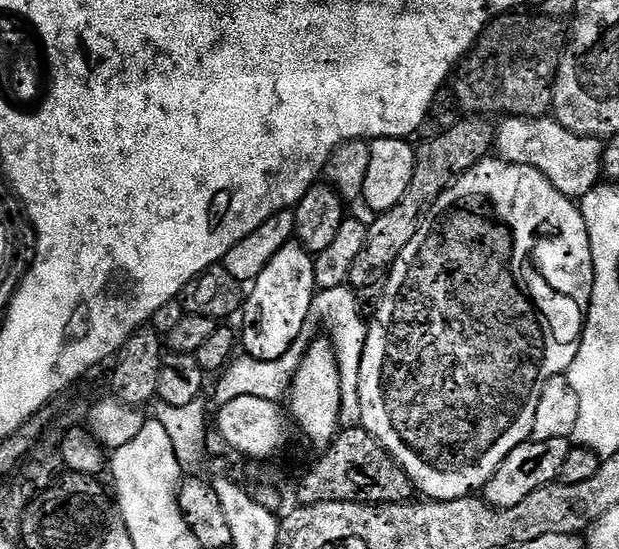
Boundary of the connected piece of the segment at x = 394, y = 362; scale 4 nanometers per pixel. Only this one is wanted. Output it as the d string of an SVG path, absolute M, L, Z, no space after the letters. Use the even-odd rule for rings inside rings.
M497 159L497 160L480 160L480 161L479 161L479 163L478 163L478 164L477 164L477 165L476 165L476 166L475 166L475 167L474 167L474 168L472 168L472 169L471 169L471 170L467 170L467 171L466 171L466 172L465 172L465 173L464 173L464 174L463 174L463 175L462 175L462 176L458 176L458 177L457 177L457 179L456 179L456 180L454 180L454 181L453 181L453 183L452 183L452 184L450 184L450 185L449 185L449 187L448 187L448 188L446 188L446 190L445 190L445 192L444 192L444 193L443 193L443 194L442 194L442 195L441 195L441 196L440 196L440 197L439 197L439 198L438 198L438 199L437 199L437 201L435 201L435 203L434 203L434 204L433 204L433 205L432 205L432 206L430 206L430 208L429 208L429 210L428 210L428 212L426 212L426 213L425 213L425 215L424 215L424 217L423 217L423 219L422 219L422 222L421 222L421 224L420 224L420 225L419 225L419 227L418 227L418 228L417 228L417 233L416 233L416 234L415 234L415 238L411 238L411 242L407 242L407 246L406 246L406 247L405 247L405 248L404 248L404 250L403 250L403 251L402 251L402 252L401 252L401 253L400 253L400 254L399 254L399 258L398 258L398 259L397 259L397 260L396 260L396 262L394 262L394 263L393 263L393 266L392 266L392 268L390 268L390 269L389 269L389 271L388 271L388 273L387 273L387 279L386 279L386 280L385 280L385 281L384 281L384 284L383 284L383 289L384 289L384 288L385 288L385 293L383 293L383 294L382 294L382 296L379 296L379 302L380 302L380 304L381 304L381 318L380 318L380 326L381 326L381 328L369 328L369 333L368 333L368 334L367 334L367 338L366 338L366 340L365 340L365 349L364 349L364 350L363 350L363 354L362 354L362 360L361 360L361 369L359 369L359 371L358 371L358 392L359 392L359 405L361 405L361 406L362 406L362 420L361 420L361 425L360 425L360 427L362 427L362 428L364 428L364 429L365 429L365 431L366 431L366 432L368 432L368 433L369 433L369 435L370 435L370 436L373 436L373 437L374 437L374 438L375 438L375 439L376 439L376 440L377 440L377 441L378 441L378 442L379 442L379 443L381 443L381 445L382 445L382 447L384 447L384 448L385 448L385 451L386 451L386 452L388 452L388 453L389 453L389 455L390 455L390 456L392 456L392 458L393 458L393 461L395 461L395 463L397 463L397 466L398 466L398 468L400 468L400 469L401 469L401 471L402 471L402 473L404 473L404 475L405 475L405 476L406 476L406 477L408 477L408 479L409 479L409 476L410 476L410 478L411 478L411 479L413 479L413 484L414 484L414 486L415 486L415 487L417 487L417 488L418 488L418 490L419 490L419 491L421 491L421 492L422 492L422 494L423 494L423 495L425 495L425 496L422 496L422 497L425 497L425 498L428 498L428 499L429 499L429 500L430 500L430 501L435 501L435 500L458 500L458 499L459 499L459 498L463 498L463 497L464 497L464 496L468 496L468 495L470 495L470 494L473 494L473 493L476 493L476 492L477 492L477 491L478 491L478 490L481 490L481 489L484 489L484 487L485 487L485 483L487 483L487 481L488 481L488 480L489 480L489 479L491 479L491 478L492 478L492 477L493 477L493 475L494 475L494 474L495 474L495 470L496 470L496 469L497 469L497 468L498 468L498 467L499 467L499 466L500 466L500 465L501 465L501 464L500 464L500 462L498 462L498 461L497 461L497 460L495 460L495 450L501 450L501 448L493 448L493 446L489 446L489 444L491 444L491 442L493 442L493 440L495 440L495 438L497 438L497 434L499 434L499 432L501 432L501 430L503 430L503 428L509 428L509 430L511 430L511 424L513 424L513 426L519 426L519 428L523 428L523 430L525 430L525 433L526 433L526 434L528 434L528 436L530 436L530 437L532 437L532 435L533 435L533 427L531 427L531 426L530 426L530 425L529 425L529 424L527 424L527 418L535 418L535 416L515 416L515 410L527 410L527 408L531 408L531 406L527 406L527 402L529 402L529 396L541 396L541 388L542 388L542 387L543 387L543 386L544 386L544 385L545 385L545 383L546 383L546 382L547 382L547 381L548 381L548 380L550 380L550 379L551 379L551 377L552 377L552 376L560 376L560 375L562 375L562 373L564 373L564 372L565 372L565 371L566 371L566 369L568 369L568 367L569 367L569 361L570 361L570 360L573 360L573 359L574 359L574 358L575 358L575 354L576 354L576 353L577 353L577 341L578 341L578 340L580 340L580 339L581 339L581 329L582 329L582 327L583 327L583 325L584 325L584 322L585 322L585 313L586 313L586 309L585 309L585 308L584 308L584 307L583 307L583 305L584 305L584 304L585 304L585 303L586 303L586 301L588 301L588 299L589 299L589 291L591 291L591 290L592 290L592 288L593 288L593 247L592 247L592 246L591 246L591 242L590 242L590 241L589 241L589 231L588 231L588 230L587 230L587 222L586 222L586 221L585 221L585 219L584 219L584 218L583 218L583 214L582 214L582 213L581 213L581 209L580 209L580 207L578 207L578 205L577 205L577 204L576 204L576 203L574 203L574 201L573 201L573 200L572 200L572 199L570 199L570 197L568 197L568 196L565 196L565 195L564 195L564 194L562 194L562 193L561 193L561 192L560 192L560 191L559 191L559 190L555 190L555 186L551 186L551 182L550 182L550 181L549 181L549 180L548 180L548 179L547 179L547 178L546 178L546 176L544 176L544 175L543 175L543 174L542 174L542 173L541 173L541 172L540 172L540 171L539 171L539 170L538 170L538 169L537 169L537 168L532 168L532 167L531 167L531 166L527 166L527 165L526 165L526 164L511 164L511 163L509 163L509 161L507 161L507 160L503 160L503 159ZM439 274L479 274L479 280L481 280L481 286L509 286L509 288L485 288L485 290L483 290L483 288L481 288L481 292L483 292L483 294L485 294L485 296L481 296L481 300L485 300L485 320L469 320L469 318L467 318L467 314L465 314L465 312L471 312L471 310L467 310L467 306L469 306L469 294L473 294L473 292L477 292L477 288L469 288L469 286L467 286L467 282L465 282L465 286L463 286L463 284L461 284L461 286L459 286L459 284L457 284L457 286L451 286L451 288L447 288L447 286L445 286L445 290L443 290L443 286L441 286L441 288L437 288L437 292L435 292L435 294L431 294L431 284L439 284ZM377 332L381 332L381 348L377 348Z

